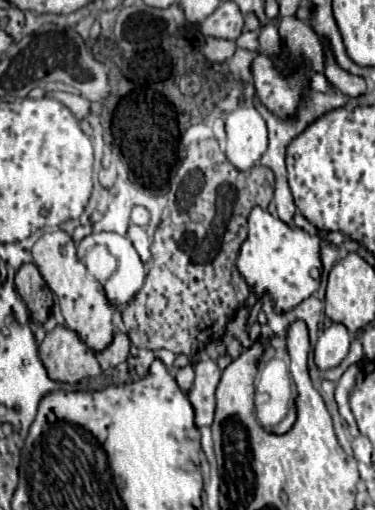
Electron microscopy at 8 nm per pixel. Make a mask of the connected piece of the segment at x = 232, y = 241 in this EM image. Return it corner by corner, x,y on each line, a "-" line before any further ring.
208,138
208,140
200,140
200,142
192,142
188,148
186,148
186,156
184,160
180,162
176,174
172,176
170,180
170,188
168,188
168,204
162,212
162,220
156,228
156,234
154,234
154,240
152,240
152,246
150,246
150,252
152,252
152,258
148,262
148,276
146,276
146,282
144,282
144,288
136,294
134,302
126,304
122,308
122,322
126,326
126,332
132,340
132,344
136,348
148,348
148,350
158,350
158,348
166,348
166,350
172,350
174,354
186,354
186,356
192,356
196,350
200,350
202,346
218,340
224,336
224,330
226,330
226,322
236,314
238,308
242,308
246,304
246,298
250,294
250,288
246,284
246,280
242,278
242,274
238,272
236,268
236,258
238,258
238,250
242,246
242,242
246,240
246,234
248,234
248,214
250,210
256,206
256,194
258,194
258,206
260,208
268,208
270,200
272,200
272,192
274,192
274,172
266,166
254,166
246,172
234,168
230,164
230,160
226,158
226,154
220,150
218,146
218,140
216,138

